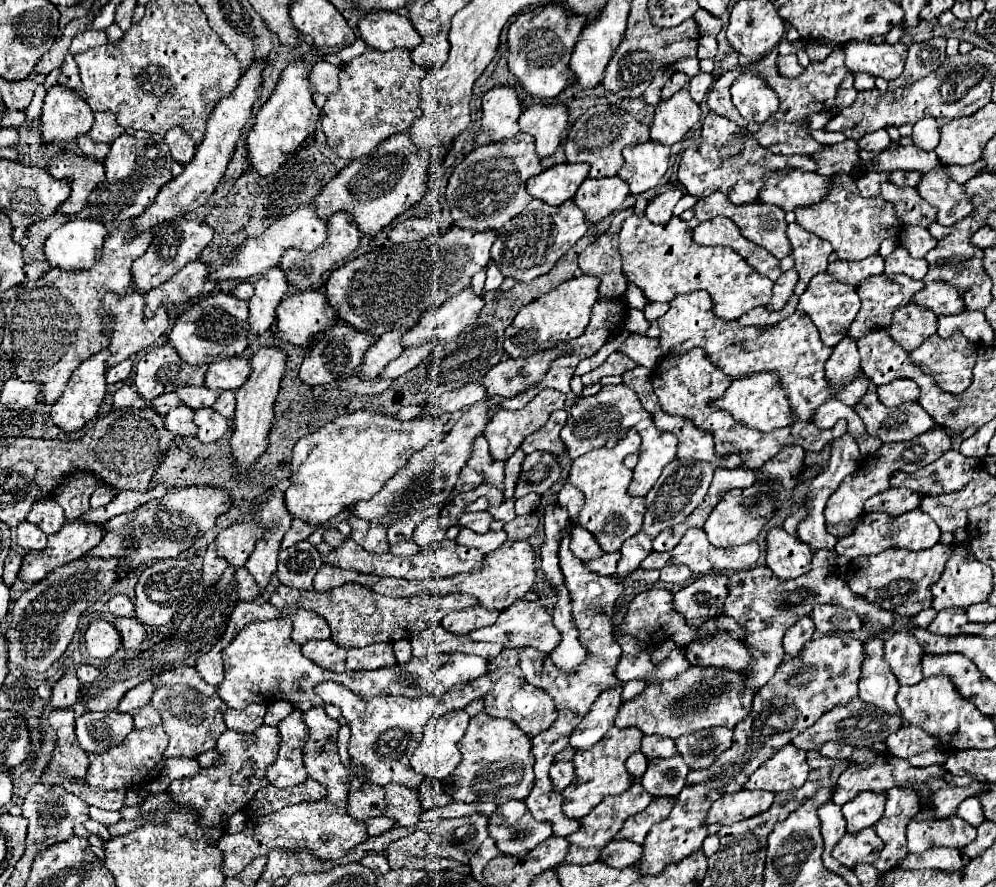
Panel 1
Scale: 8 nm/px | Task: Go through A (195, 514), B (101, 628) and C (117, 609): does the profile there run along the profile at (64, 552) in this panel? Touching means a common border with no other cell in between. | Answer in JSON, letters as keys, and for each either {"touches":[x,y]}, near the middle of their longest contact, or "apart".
{"A":{"touches":[100,541]},"B":"apart","C":"apart"}

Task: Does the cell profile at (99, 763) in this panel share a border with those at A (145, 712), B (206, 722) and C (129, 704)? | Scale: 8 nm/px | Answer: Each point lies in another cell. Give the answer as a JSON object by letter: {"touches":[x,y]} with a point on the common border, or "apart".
{"A":{"touches":[147,726]},"B":{"touches":[168,738]},"C":"apart"}

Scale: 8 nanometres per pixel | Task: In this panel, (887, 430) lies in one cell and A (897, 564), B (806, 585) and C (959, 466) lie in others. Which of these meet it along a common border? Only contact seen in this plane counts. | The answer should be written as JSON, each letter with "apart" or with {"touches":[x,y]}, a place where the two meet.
{"A":"apart","B":"apart","C":"apart"}

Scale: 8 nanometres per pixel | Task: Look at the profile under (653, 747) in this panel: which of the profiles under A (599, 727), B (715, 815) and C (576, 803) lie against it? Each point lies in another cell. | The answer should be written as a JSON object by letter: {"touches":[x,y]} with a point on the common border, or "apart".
{"A":"apart","B":"apart","C":{"touches":[641,743]}}

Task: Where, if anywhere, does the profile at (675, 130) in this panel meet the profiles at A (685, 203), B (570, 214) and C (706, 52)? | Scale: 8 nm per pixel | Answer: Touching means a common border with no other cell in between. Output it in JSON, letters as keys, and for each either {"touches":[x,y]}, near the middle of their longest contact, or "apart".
{"A":"apart","B":"apart","C":"apart"}

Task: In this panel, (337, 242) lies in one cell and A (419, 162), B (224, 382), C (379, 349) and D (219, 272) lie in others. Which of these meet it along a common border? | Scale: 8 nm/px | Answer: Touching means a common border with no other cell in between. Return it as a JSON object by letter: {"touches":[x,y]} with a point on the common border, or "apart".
{"A":{"touches":[349,217]},"B":"apart","C":"apart","D":{"touches":[302,249]}}

